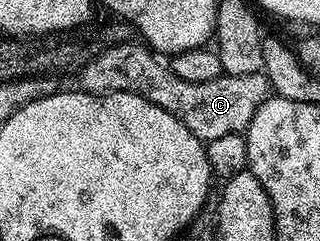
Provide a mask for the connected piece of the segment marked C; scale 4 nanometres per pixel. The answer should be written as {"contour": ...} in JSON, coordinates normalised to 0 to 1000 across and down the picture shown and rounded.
{"contour":[[[394,178],[384,187],[350,187],[334,212],[322,212],[291,253],[253,274],[238,307],[238,365],[256,386],[419,386],[447,411],[459,411],[484,444],[509,444],[516,469],[528,469],[541,498],[566,515],[566,531],[591,539],[619,589],[644,593],[659,581],[688,577],[697,560],[725,552],[763,556],[775,535],[797,461],[844,398],[847,357],[825,299],[788,303],[784,311],[747,311],[719,320],[697,311],[684,328],[659,328],[659,344],[584,344],[559,311],[547,311],[525,266],[516,270],[500,232],[481,207],[450,183],[416,187]]]}

